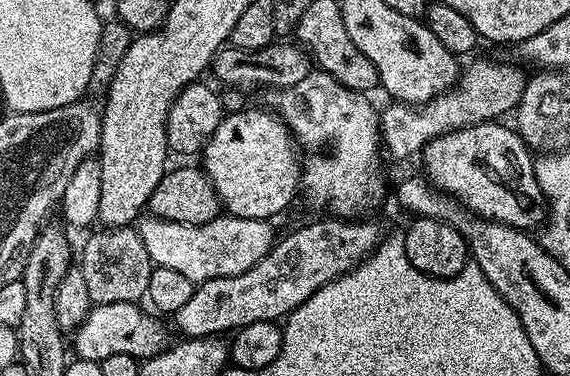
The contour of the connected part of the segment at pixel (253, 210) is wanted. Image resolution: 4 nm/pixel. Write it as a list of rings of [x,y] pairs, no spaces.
[[[270,109],[235,110],[224,113],[217,132],[209,136],[201,151],[201,169],[209,176],[219,197],[219,205],[232,218],[275,217],[290,204],[301,190],[301,156],[291,136],[291,129]]]

